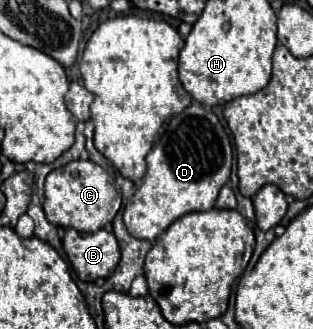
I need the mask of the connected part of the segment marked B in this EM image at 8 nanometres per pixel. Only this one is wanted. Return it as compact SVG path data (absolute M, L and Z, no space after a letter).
M66 228L62 242L68 260L82 282L96 282L98 278L108 278L120 262L118 240L112 232L98 230L88 234Z

